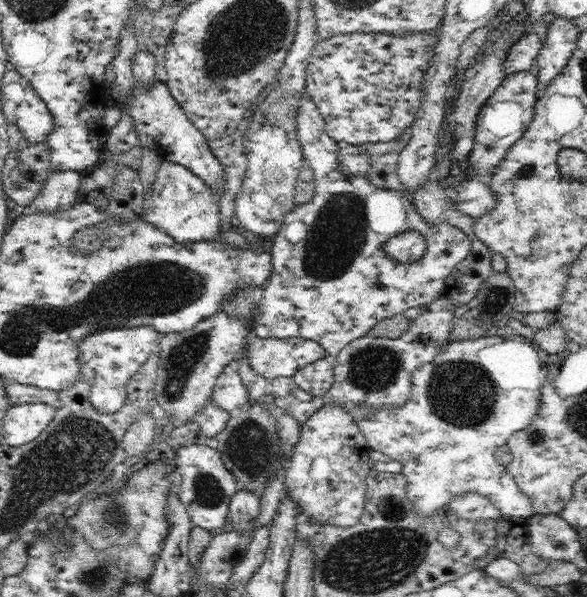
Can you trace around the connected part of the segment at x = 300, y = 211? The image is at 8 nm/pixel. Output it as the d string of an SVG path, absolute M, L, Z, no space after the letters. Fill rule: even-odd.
M303 94L300 96L299 110L297 111L295 121L296 135L303 149L303 156L306 164L314 171L314 195L313 198L305 204L294 205L293 208L286 213L283 218L283 224L276 232L275 236L271 238L271 264L273 270L271 270L271 278L269 278L266 286L264 287L264 295L262 300L256 307L256 321L253 323L252 329L255 330L256 336L259 338L276 338L276 339L290 339L291 337L300 337L307 340L314 340L324 348L324 357L318 361L307 364L303 368L299 369L292 379L297 383L297 386L304 390L308 394L313 396L322 397L324 393L329 392L331 385L333 384L334 366L338 354L343 347L352 343L355 339L365 336L371 328L385 318L391 318L396 314L404 314L406 310L413 307L422 307L431 301L434 301L439 295L443 294L444 288L447 285L446 279L455 270L456 264L463 259L471 256L472 240L467 236L467 233L463 233L456 227L451 226L447 222L439 224L438 226L432 226L428 224L421 215L417 212L416 206L410 200L410 197L399 190L382 189L377 188L367 176L353 176L347 174L343 167L340 165L336 140L333 140L326 131L325 123L317 105L311 100L310 96ZM405 231L417 231L420 232L426 240L427 250L421 257L421 260L415 260L415 262L399 262L393 258L389 258L387 253L383 250L383 243L398 234Z

